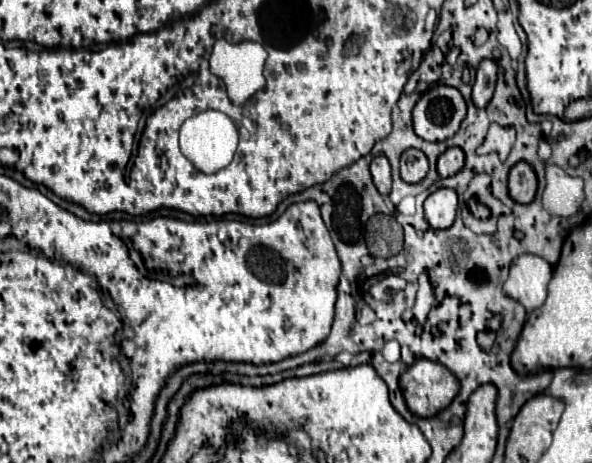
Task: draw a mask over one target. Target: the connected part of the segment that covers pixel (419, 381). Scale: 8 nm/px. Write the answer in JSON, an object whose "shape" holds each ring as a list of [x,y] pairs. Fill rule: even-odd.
{"shape":[[[418,359],[400,375],[400,389],[414,415],[434,417],[452,403],[460,383],[444,365]]]}

